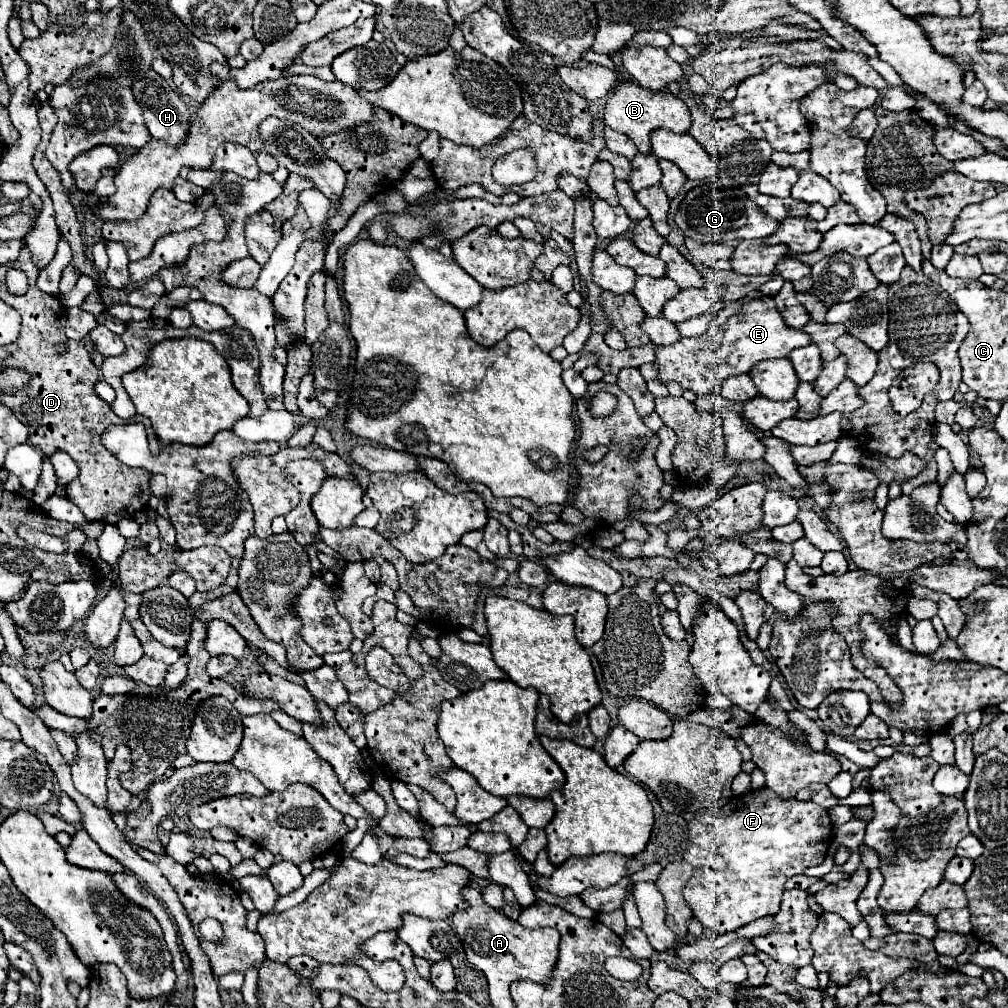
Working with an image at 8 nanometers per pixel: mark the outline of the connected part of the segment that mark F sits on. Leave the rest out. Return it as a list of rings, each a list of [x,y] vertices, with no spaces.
[[[768,788],[750,792],[748,796],[734,796],[718,810],[698,810],[694,820],[688,824],[688,830],[690,840],[684,852],[684,860],[692,864],[694,874],[684,886],[684,900],[692,908],[694,918],[714,934],[736,932],[744,924],[776,914],[780,910],[784,884],[792,876],[804,874],[806,868],[822,864],[832,840],[832,822],[828,818],[828,810],[814,802],[800,802],[796,798],[784,800]]]

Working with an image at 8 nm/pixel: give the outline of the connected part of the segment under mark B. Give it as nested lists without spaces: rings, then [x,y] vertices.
[[[632,80],[620,82],[616,90],[608,96],[604,108],[604,124],[616,132],[622,132],[634,140],[640,152],[650,152],[650,132],[656,128],[668,128],[676,134],[688,132],[692,118],[688,106],[668,90],[642,88]]]

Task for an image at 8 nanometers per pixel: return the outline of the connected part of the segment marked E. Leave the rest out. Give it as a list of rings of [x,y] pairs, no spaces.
[[[768,296],[756,298],[762,302],[754,310],[754,300],[744,304],[744,308],[728,318],[728,322],[720,326],[710,326],[706,334],[698,338],[680,338],[676,344],[670,346],[658,346],[656,348],[656,364],[660,368],[658,380],[674,380],[682,388],[688,388],[692,392],[708,394],[712,392],[722,380],[738,374],[748,374],[754,364],[762,360],[774,360],[774,358],[786,358],[794,348],[808,346],[812,340],[802,330],[790,328],[784,320],[778,308],[772,304]]]

